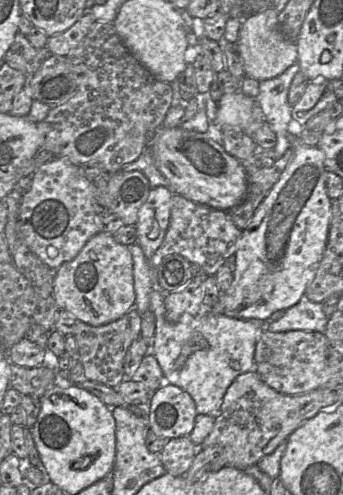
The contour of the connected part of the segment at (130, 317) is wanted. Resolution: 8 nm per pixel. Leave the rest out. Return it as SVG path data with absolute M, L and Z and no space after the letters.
M132 308L120 319L102 326L91 326L77 320L75 339L79 349L79 359L87 380L116 387L124 379L124 359L132 343L141 336L141 315Z

